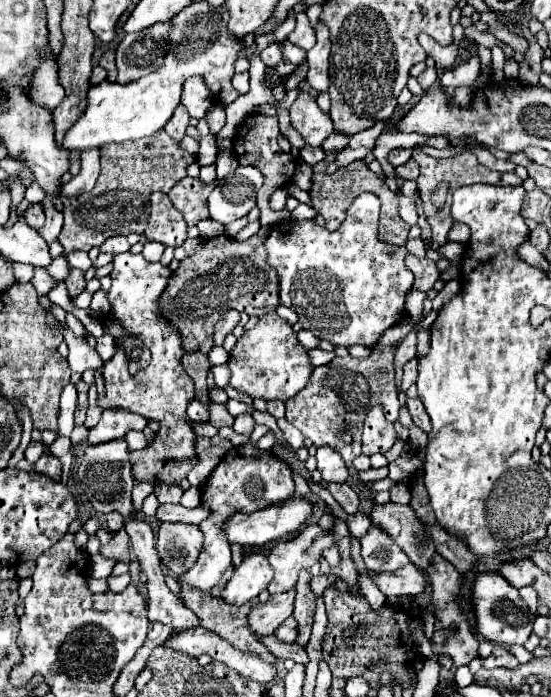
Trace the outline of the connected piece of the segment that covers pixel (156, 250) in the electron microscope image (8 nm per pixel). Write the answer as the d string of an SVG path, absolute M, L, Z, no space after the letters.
M146 242L144 244L144 250L142 250L142 256L148 260L148 262L158 262L160 256L164 252L164 246L160 242Z

